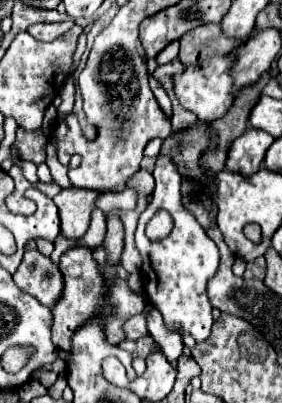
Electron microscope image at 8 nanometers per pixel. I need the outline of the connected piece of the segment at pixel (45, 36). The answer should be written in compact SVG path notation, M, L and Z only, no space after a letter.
M66 20L60 24L34 24L28 28L28 32L40 42L52 42L52 40L60 38L64 32L68 32L72 26L74 26L72 20Z

